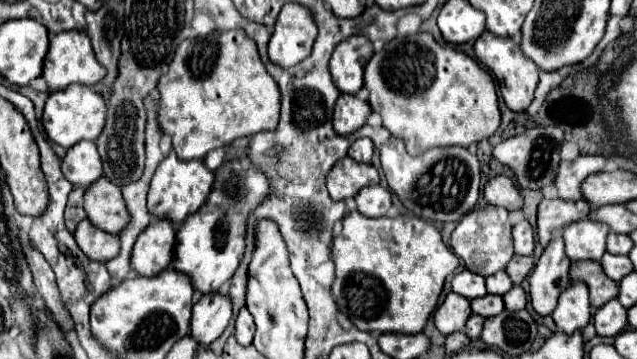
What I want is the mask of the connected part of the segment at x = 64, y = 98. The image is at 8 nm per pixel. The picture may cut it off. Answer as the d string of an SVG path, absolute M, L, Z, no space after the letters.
M69 84L69 88L49 94L43 112L43 128L51 142L61 144L63 148L71 148L81 140L95 140L105 126L105 114L107 114L107 102L97 88L83 84Z

